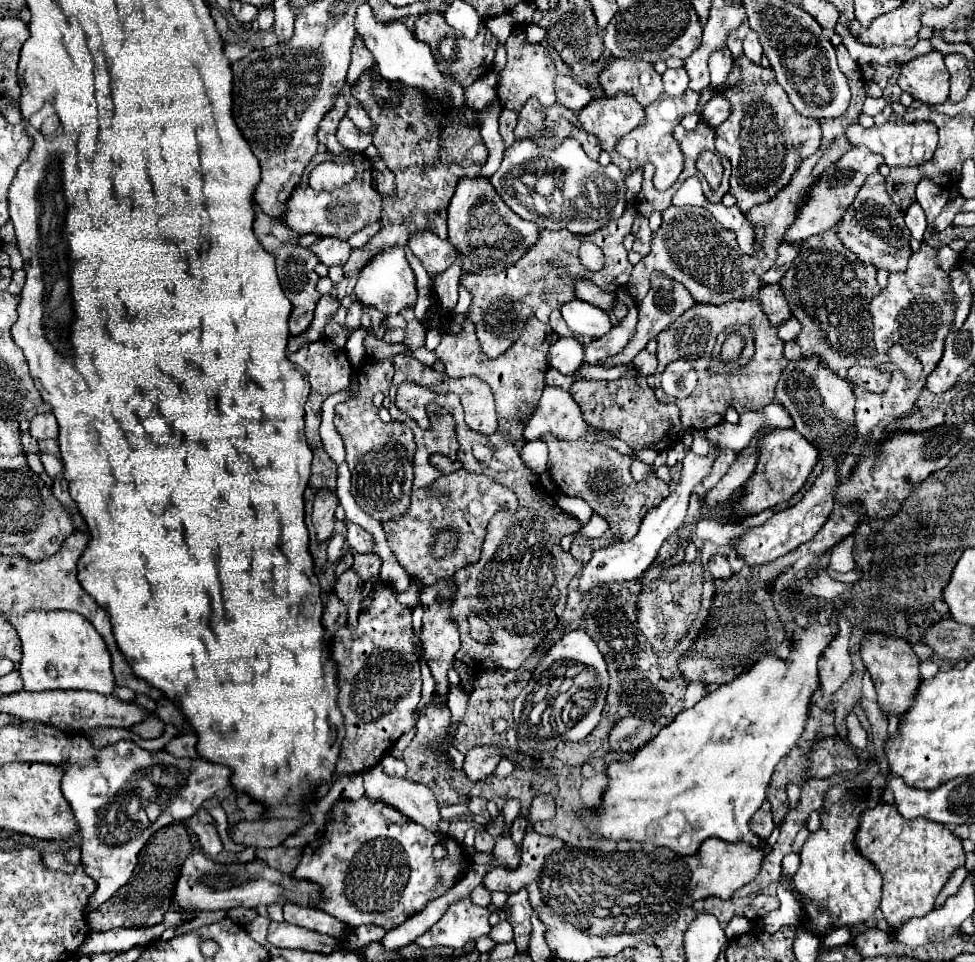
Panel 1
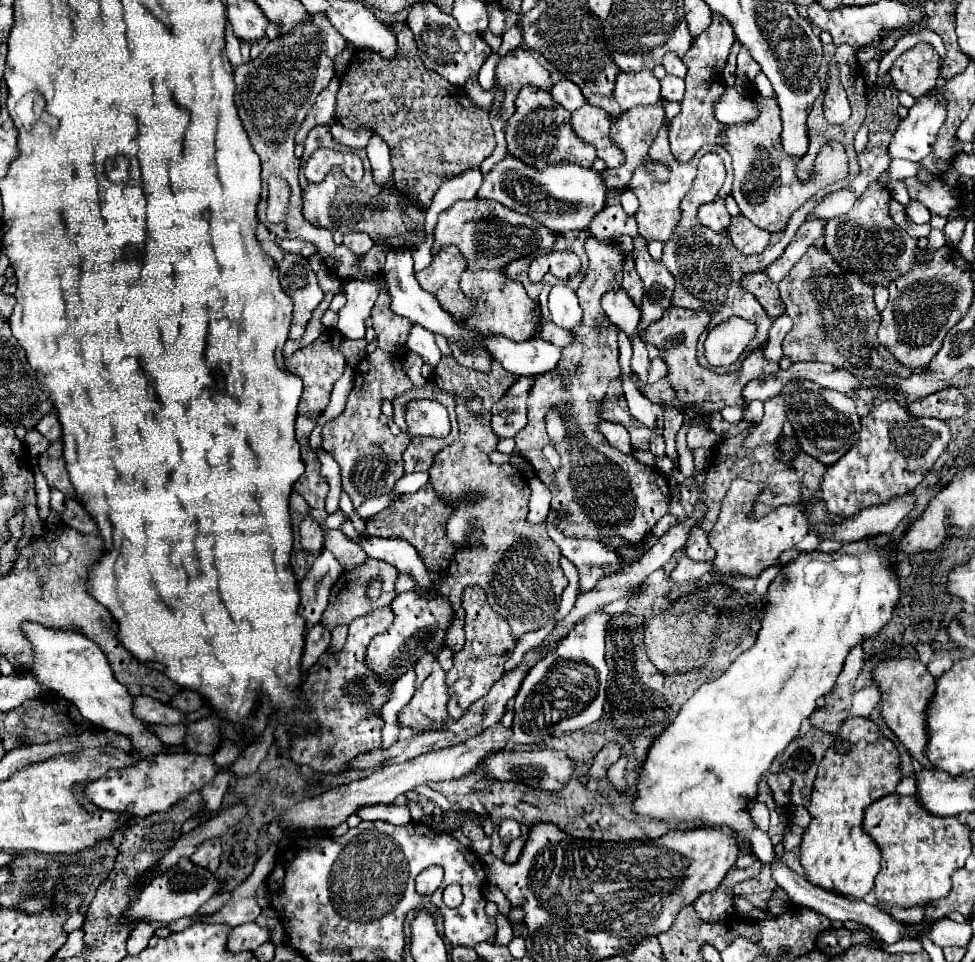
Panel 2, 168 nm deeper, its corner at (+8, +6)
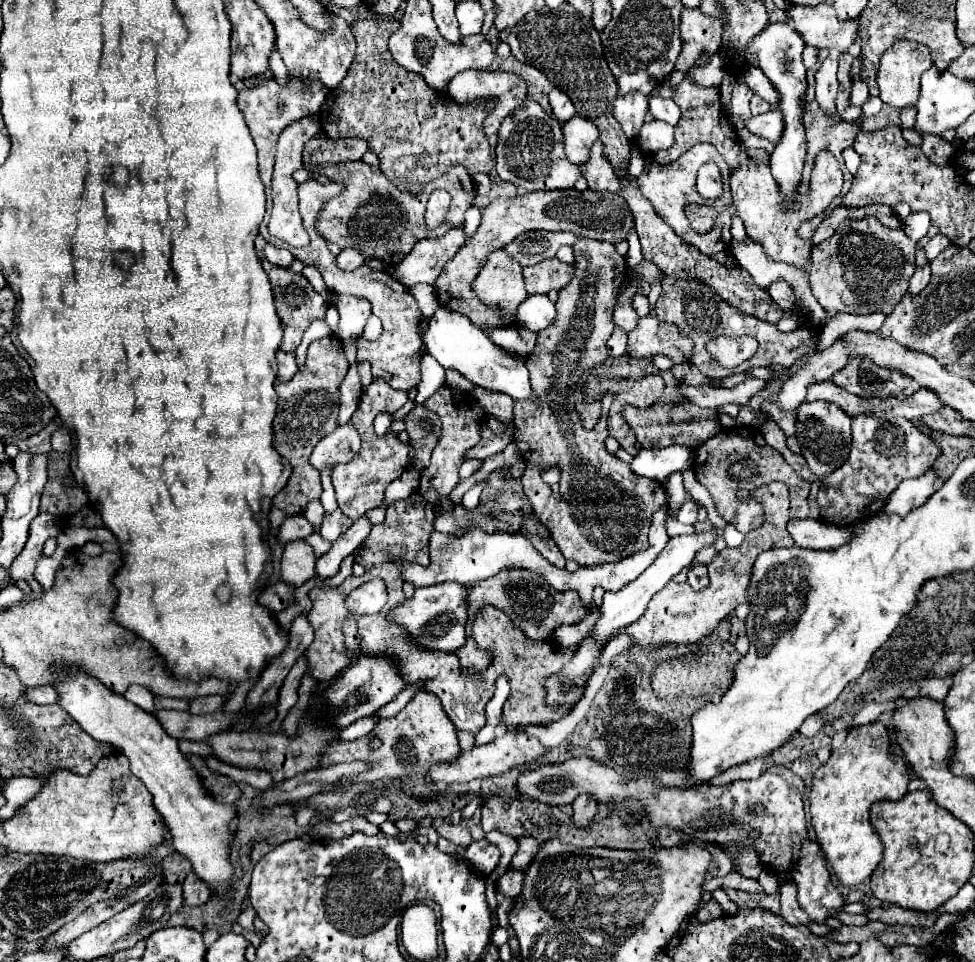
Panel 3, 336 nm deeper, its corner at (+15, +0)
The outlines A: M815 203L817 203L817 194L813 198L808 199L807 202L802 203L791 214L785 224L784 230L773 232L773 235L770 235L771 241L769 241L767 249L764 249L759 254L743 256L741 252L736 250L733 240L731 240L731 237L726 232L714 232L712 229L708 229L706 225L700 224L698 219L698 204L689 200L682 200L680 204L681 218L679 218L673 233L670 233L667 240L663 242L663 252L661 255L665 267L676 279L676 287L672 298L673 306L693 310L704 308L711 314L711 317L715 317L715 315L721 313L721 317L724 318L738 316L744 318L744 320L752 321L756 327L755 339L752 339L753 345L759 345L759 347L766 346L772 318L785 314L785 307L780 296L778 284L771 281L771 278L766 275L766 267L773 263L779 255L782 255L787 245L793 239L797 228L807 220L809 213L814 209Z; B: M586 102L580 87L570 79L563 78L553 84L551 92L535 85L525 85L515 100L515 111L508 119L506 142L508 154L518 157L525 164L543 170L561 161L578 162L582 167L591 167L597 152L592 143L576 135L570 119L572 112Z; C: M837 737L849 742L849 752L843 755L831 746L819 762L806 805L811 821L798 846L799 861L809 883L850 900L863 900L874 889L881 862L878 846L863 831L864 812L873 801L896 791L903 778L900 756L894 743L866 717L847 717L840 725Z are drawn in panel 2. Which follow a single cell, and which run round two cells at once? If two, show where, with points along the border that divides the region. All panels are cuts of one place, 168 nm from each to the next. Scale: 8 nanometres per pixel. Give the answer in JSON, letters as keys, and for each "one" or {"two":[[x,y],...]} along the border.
{"A":{"two":[[765,270],[749,271],[741,279],[741,284],[756,298],[760,306],[771,318]]},"B":{"two":[[550,92],[550,95],[557,102],[571,112]]},"C":"one"}

